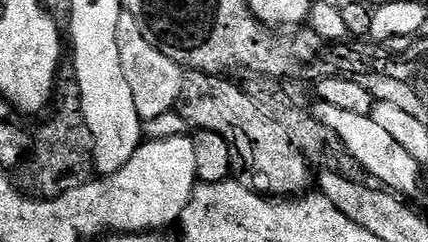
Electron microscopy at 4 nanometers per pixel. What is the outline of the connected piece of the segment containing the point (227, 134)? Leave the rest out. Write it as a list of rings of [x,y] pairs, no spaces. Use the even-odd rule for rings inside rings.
[[[186,70],[181,77],[175,111],[190,128],[219,133],[219,137],[227,141],[231,149],[233,175],[239,177],[239,182],[249,191],[266,197],[297,197],[308,192],[310,164],[301,156],[299,149],[291,145],[291,137],[283,133],[283,128],[271,121],[271,117],[267,117],[267,113],[263,113],[263,109],[259,109],[259,105],[255,105],[255,101],[251,101],[251,97],[247,97],[247,93],[229,79],[232,78]]]

